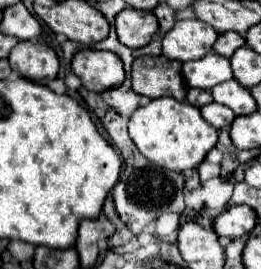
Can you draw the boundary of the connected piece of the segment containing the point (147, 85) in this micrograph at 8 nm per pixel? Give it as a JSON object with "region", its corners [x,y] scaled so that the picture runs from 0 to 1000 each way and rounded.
{"region":[[[540,208],[510,230],[510,335],[563,364],[655,357],[686,379],[716,357],[716,312],[693,297],[693,230],[632,208]]]}

